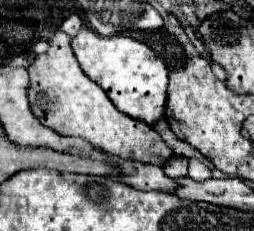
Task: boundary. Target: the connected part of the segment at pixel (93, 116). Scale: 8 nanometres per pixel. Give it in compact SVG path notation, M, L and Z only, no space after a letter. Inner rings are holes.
M56 31L52 37L52 45L48 53L38 55L30 65L30 89L28 99L32 113L50 129L60 135L82 137L94 143L96 149L102 149L110 155L122 159L134 159L150 165L164 167L166 161L174 155L174 151L162 141L162 137L146 123L136 121L114 107L104 89L100 89L94 81L90 81L82 69L70 47L70 37L64 31Z

